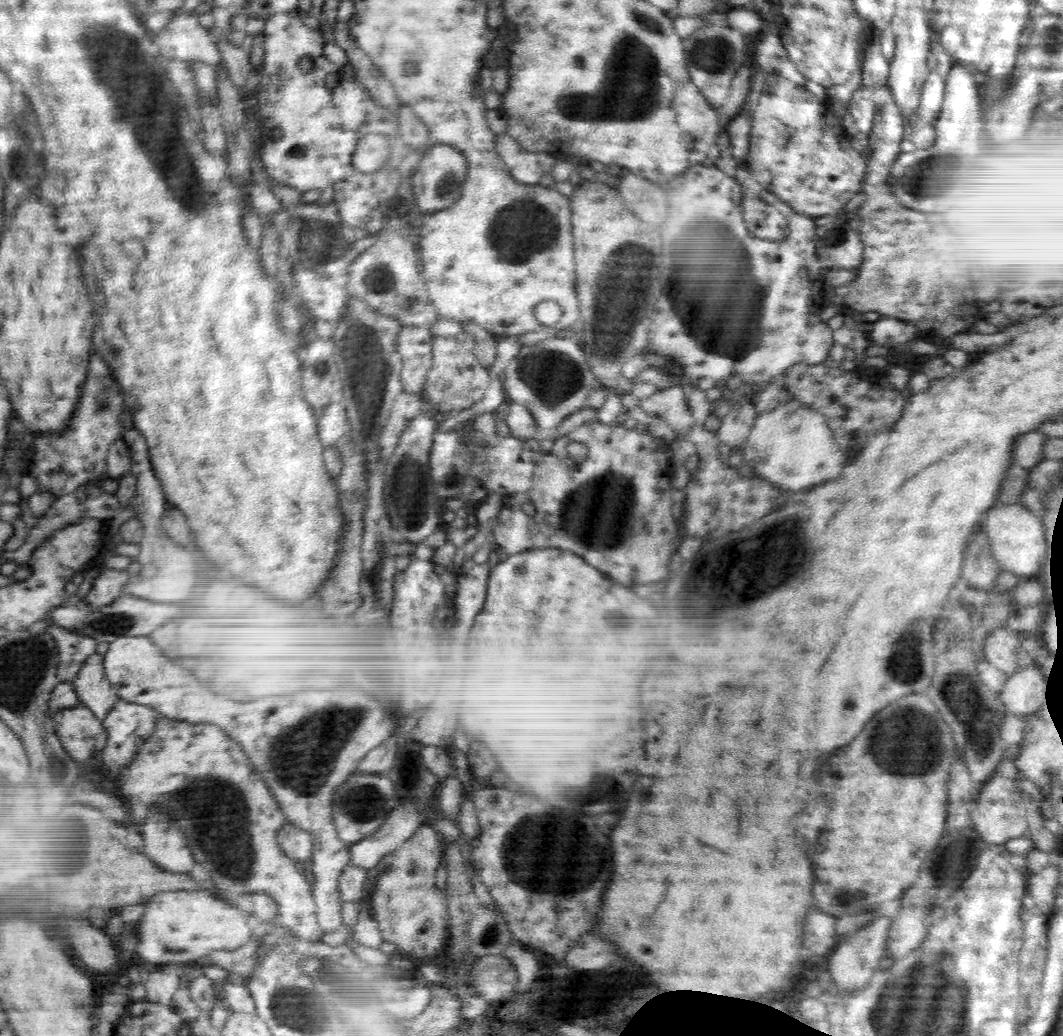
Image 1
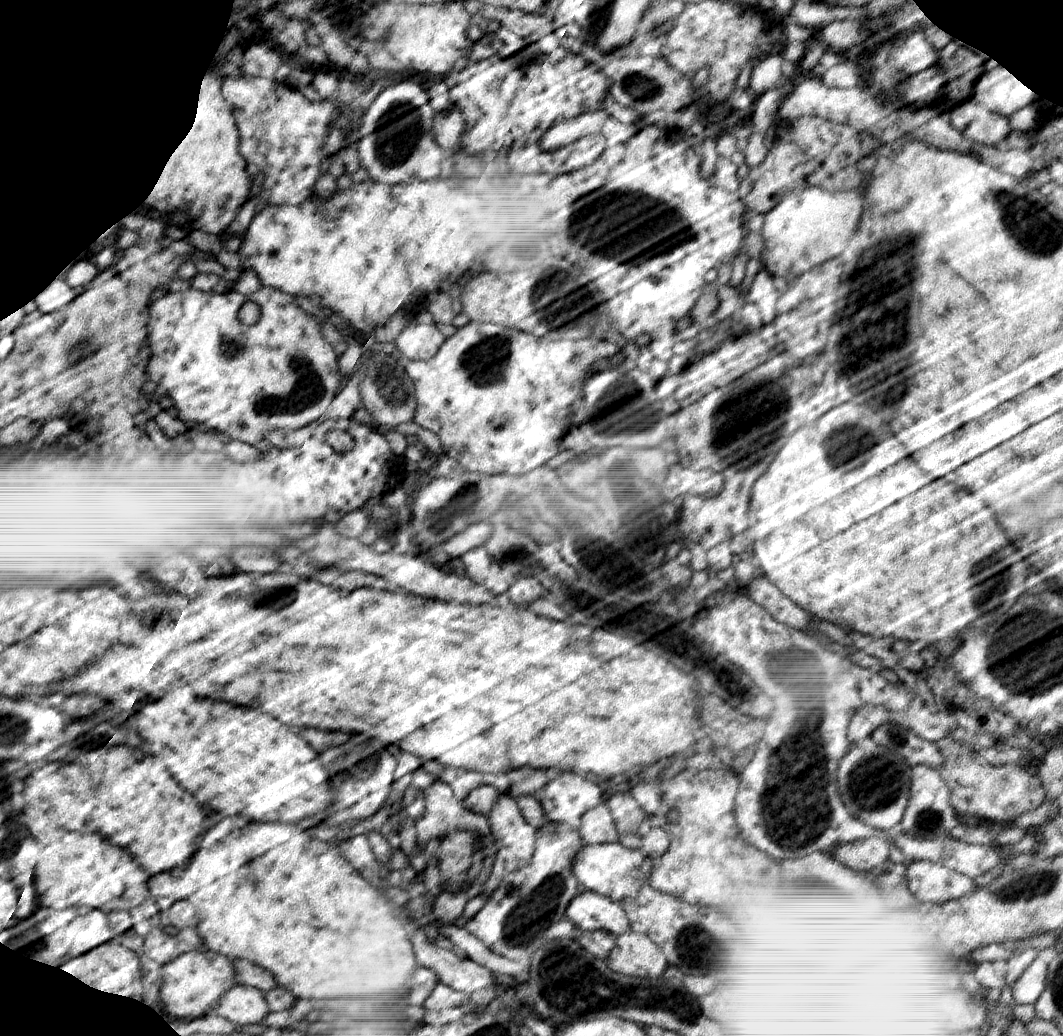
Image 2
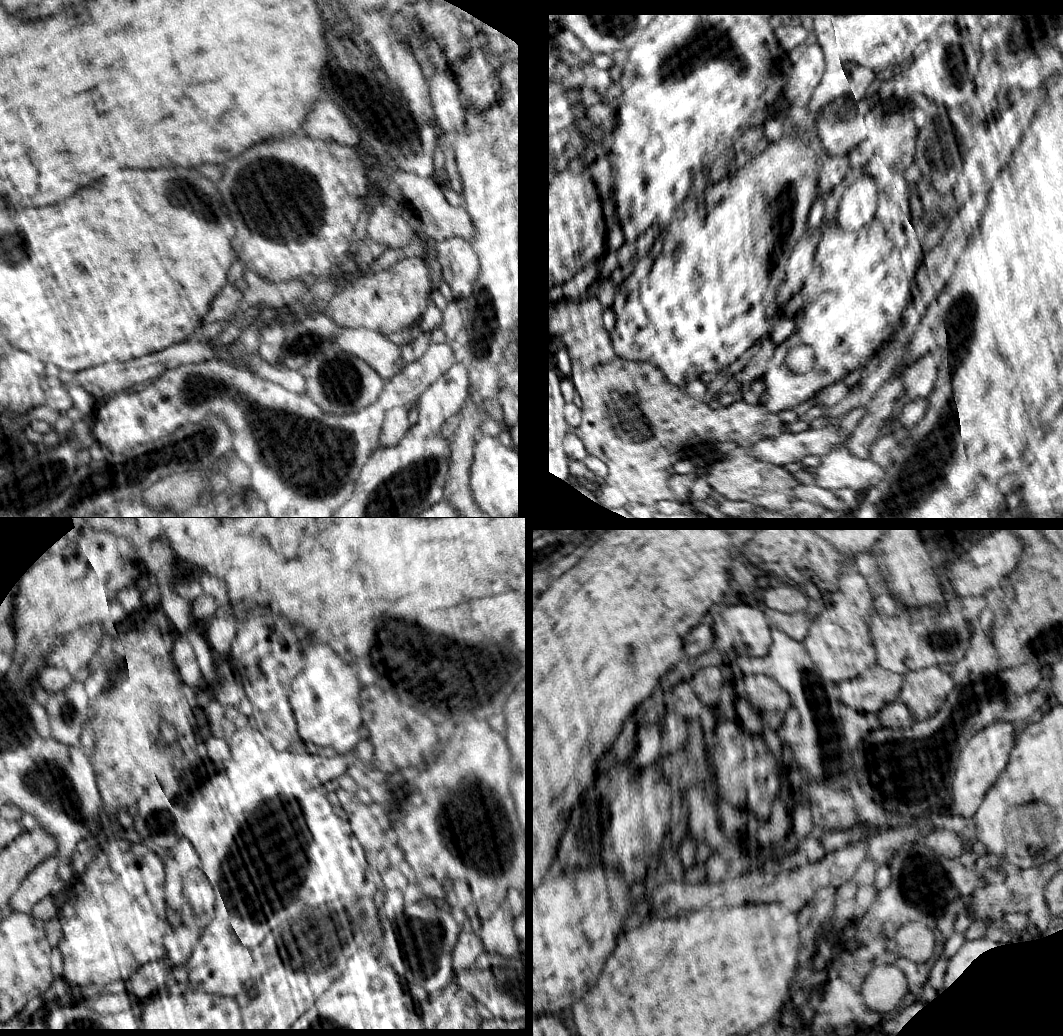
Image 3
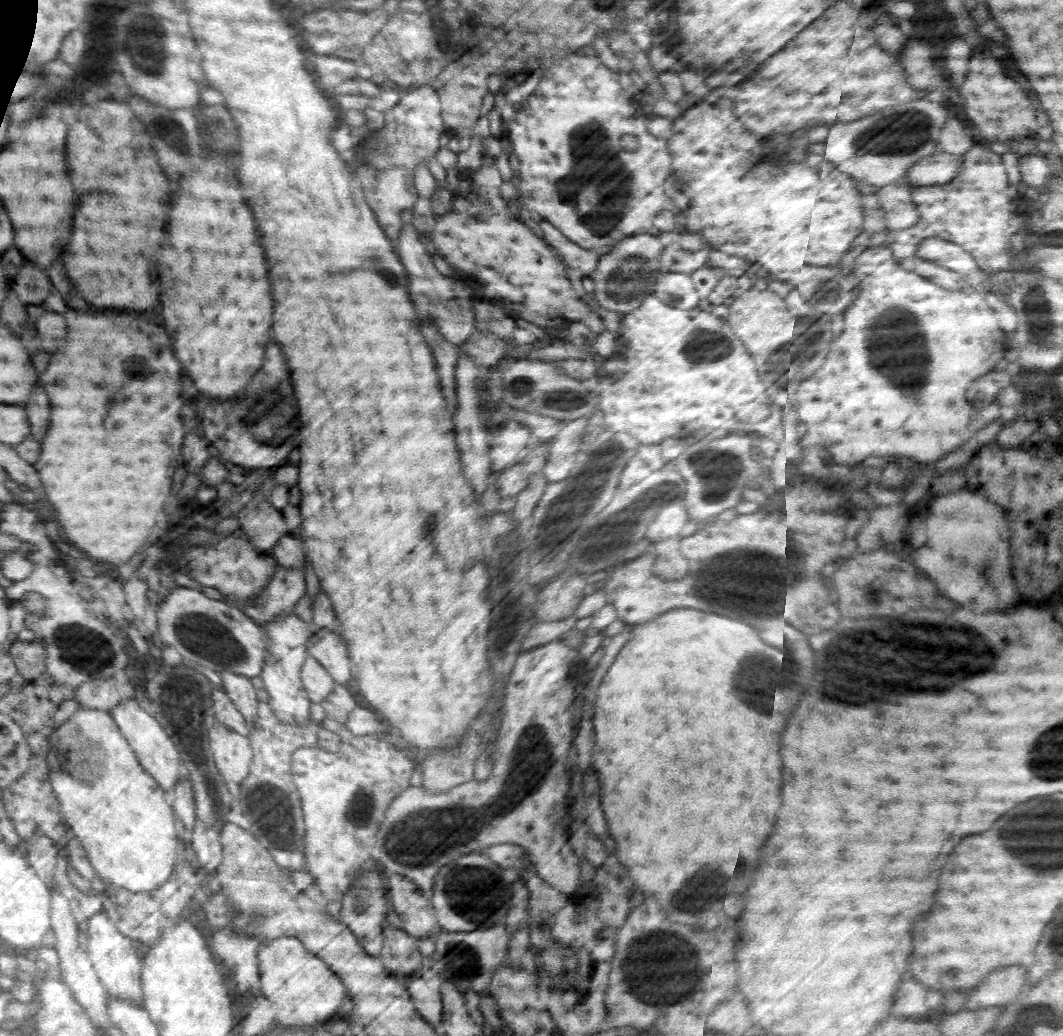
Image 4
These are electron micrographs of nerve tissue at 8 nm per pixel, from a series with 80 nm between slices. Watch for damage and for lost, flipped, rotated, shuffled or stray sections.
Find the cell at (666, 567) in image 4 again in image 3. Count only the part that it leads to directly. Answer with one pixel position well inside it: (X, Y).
(498, 932)

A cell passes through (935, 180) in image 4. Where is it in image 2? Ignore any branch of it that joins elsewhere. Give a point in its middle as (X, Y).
(449, 128)

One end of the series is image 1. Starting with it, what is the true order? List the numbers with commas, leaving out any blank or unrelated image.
1, 3, 2, 4

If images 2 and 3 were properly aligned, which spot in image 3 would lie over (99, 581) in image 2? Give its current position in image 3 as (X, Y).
(870, 491)

